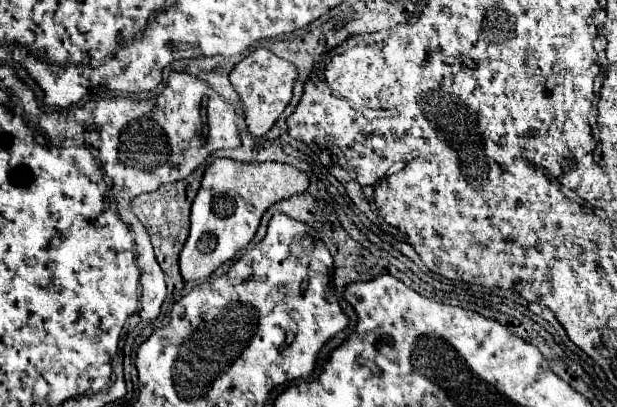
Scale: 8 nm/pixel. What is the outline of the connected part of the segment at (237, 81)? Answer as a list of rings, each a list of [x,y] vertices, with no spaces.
[[[265,47],[255,49],[253,53],[249,53],[243,61],[239,61],[235,65],[235,69],[229,73],[229,81],[243,101],[245,121],[247,121],[251,135],[263,137],[275,125],[275,121],[279,119],[279,115],[291,101],[291,91],[293,91],[295,79],[297,79],[297,67],[293,63],[277,57],[275,53],[271,53]]]

